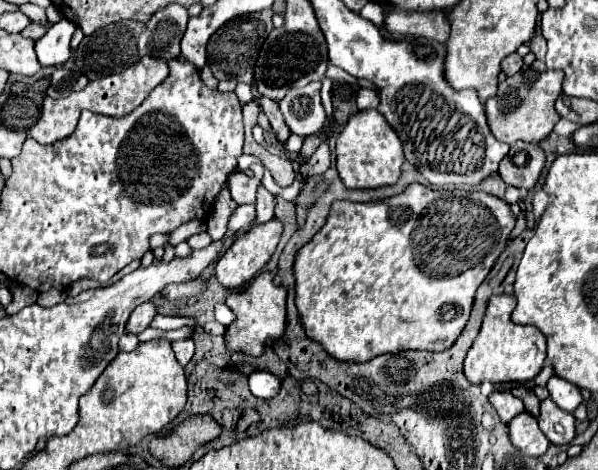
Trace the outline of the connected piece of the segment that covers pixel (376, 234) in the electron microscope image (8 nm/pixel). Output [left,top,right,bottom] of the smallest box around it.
[294,185,516,363]

